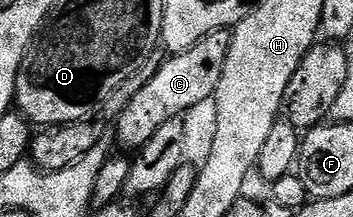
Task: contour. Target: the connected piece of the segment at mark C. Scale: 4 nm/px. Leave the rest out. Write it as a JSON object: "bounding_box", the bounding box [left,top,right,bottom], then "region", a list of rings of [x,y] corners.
{"bounding_box":[115,30,231,152],"region":[[[219,30],[198,40],[198,44],[194,44],[194,48],[186,52],[165,57],[158,72],[154,72],[142,92],[138,92],[138,96],[134,96],[134,100],[130,100],[119,118],[115,119],[115,141],[119,145],[121,142],[131,152],[139,152],[148,143],[150,136],[154,136],[154,132],[158,132],[158,128],[166,124],[166,120],[187,115],[187,110],[202,105],[207,98],[209,101],[216,93],[218,80],[222,80],[222,68],[226,64],[231,43],[231,33],[228,30]]]}

